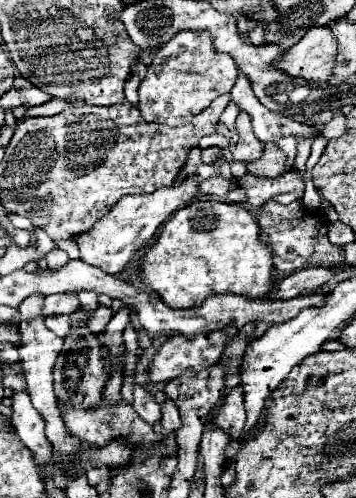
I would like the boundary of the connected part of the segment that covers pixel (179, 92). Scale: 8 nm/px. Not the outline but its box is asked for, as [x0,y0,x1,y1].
[138,30,240,126]

